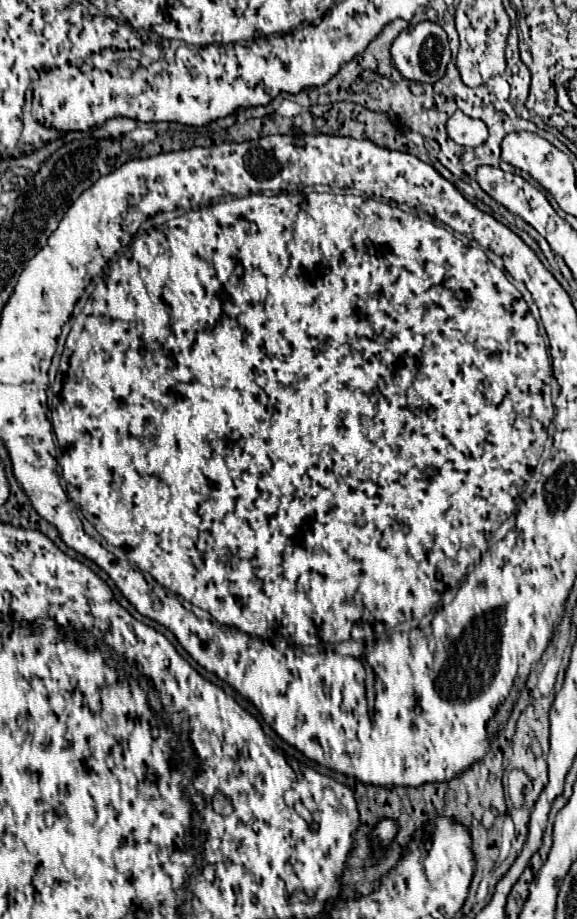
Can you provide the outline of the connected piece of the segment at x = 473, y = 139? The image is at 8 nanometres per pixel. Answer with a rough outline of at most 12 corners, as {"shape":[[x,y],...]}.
{"shape":[[456,111],[448,135],[456,143],[476,147],[488,137],[480,119]]}

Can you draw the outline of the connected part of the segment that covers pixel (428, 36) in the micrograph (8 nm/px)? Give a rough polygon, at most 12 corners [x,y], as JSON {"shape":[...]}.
{"shape":[[422,21],[394,39],[404,79],[434,85],[450,61],[440,25]]}

